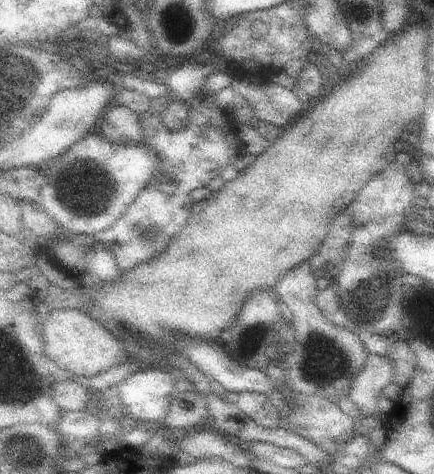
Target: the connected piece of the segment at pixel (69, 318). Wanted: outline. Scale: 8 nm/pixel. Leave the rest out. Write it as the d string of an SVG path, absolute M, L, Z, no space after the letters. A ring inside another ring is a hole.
M52 309L44 324L45 352L61 369L75 375L96 376L110 368L120 366L131 360L127 346L117 340L101 322L77 309Z

